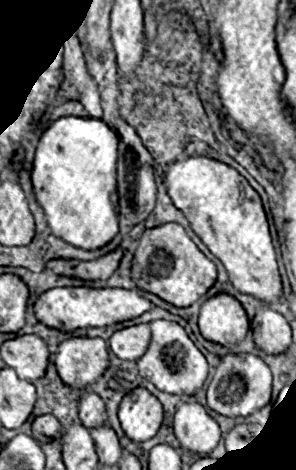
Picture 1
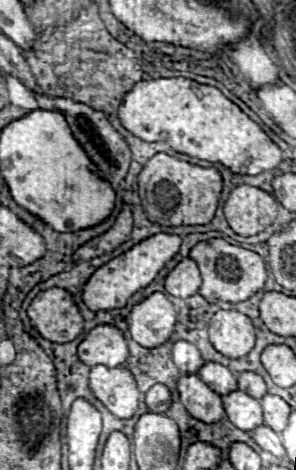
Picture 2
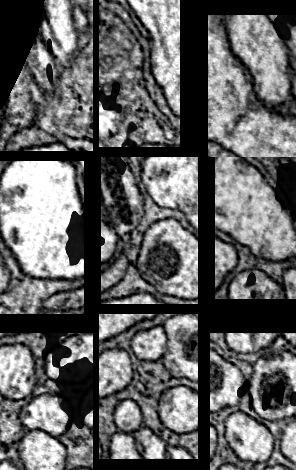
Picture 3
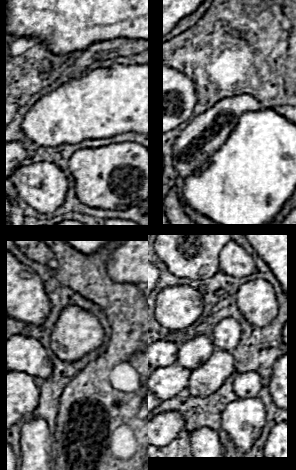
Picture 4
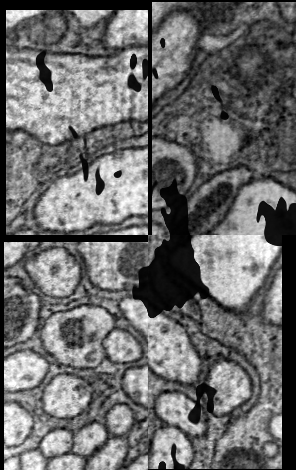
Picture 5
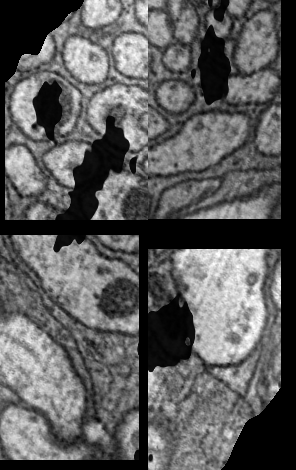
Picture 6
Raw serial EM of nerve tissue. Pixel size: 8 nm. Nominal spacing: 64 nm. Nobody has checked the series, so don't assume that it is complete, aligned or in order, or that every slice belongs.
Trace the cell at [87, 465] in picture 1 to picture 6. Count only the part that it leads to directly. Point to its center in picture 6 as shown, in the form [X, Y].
[185, 19]

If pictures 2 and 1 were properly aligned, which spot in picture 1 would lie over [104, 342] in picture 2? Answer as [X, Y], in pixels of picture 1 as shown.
[28, 351]

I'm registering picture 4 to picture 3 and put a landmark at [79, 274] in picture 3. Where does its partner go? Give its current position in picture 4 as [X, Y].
[193, 208]

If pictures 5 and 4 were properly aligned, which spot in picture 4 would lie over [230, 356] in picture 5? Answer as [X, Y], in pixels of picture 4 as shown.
[83, 306]

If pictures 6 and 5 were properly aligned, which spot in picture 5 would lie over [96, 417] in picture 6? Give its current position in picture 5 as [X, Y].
[200, 59]

